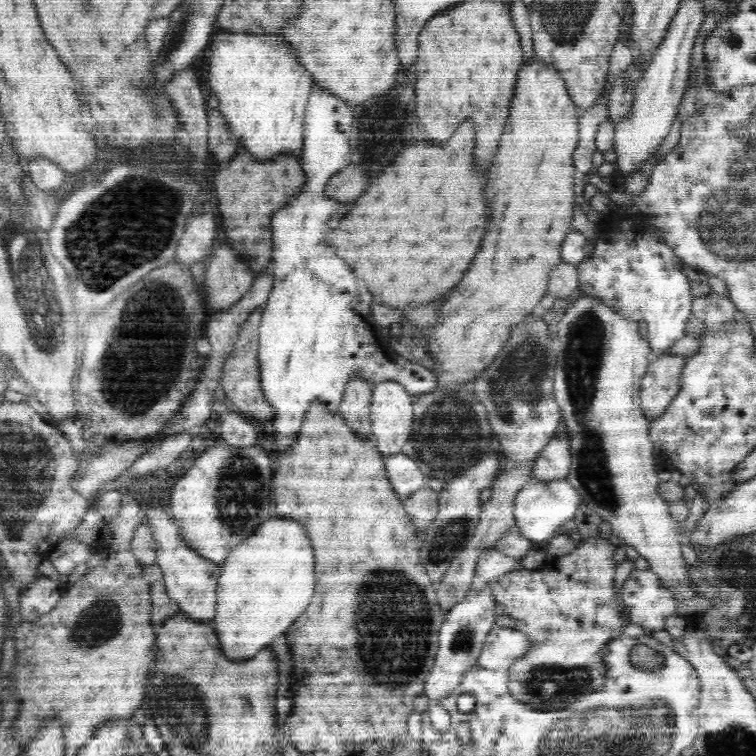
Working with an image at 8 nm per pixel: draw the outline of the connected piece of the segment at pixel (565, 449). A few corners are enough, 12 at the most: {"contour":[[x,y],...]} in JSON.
{"contour":[[568,434],[552,437],[534,461],[542,483],[566,480]]}

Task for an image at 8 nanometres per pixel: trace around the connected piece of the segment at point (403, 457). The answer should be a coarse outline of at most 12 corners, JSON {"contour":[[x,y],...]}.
{"contour":[[407,454],[386,456],[386,474],[394,492],[412,494],[426,477]]}

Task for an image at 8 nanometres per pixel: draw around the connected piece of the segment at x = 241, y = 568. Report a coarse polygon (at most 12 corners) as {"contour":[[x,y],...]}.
{"contour":[[270,518],[221,565],[212,624],[252,658],[306,610],[314,550]]}

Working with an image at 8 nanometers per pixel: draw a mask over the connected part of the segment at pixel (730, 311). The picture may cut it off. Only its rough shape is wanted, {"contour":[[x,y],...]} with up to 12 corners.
{"contour":[[713,291],[693,300],[686,335],[718,329],[739,316],[732,299]]}

